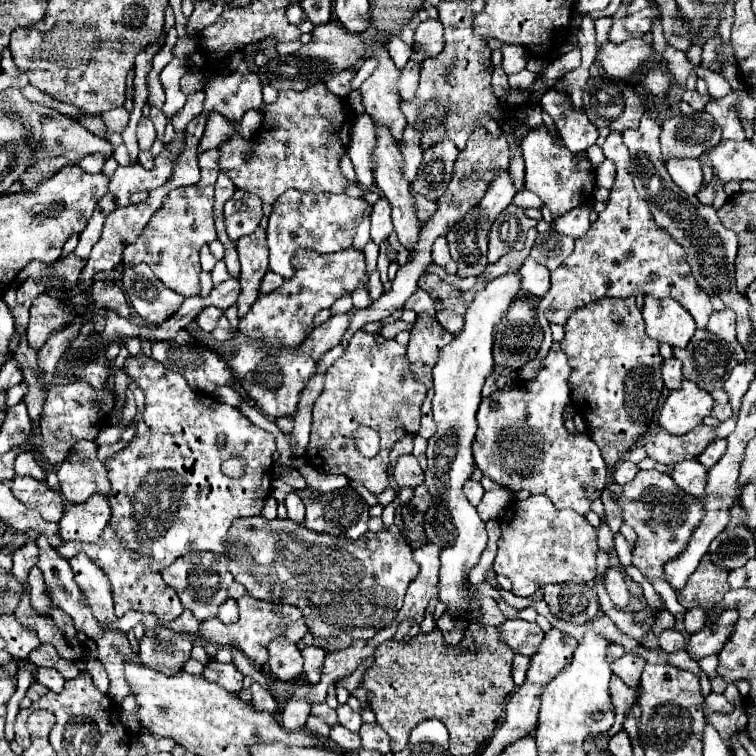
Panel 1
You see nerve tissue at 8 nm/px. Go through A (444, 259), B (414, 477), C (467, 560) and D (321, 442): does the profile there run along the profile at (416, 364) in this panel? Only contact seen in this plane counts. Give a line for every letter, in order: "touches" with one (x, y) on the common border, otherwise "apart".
A: apart
B: apart
C: touches (437, 360)
D: touches (413, 371)

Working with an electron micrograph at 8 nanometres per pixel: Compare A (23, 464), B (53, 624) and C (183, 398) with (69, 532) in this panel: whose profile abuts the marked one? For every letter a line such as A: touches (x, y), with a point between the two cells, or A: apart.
A: apart
B: apart
C: touches (110, 508)

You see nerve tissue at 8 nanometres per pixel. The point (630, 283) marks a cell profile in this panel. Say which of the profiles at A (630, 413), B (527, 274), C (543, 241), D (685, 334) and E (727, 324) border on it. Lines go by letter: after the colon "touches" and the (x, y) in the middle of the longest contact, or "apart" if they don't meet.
A: touches (593, 301)
B: touches (549, 287)
C: touches (566, 257)
D: touches (679, 303)
E: touches (708, 320)

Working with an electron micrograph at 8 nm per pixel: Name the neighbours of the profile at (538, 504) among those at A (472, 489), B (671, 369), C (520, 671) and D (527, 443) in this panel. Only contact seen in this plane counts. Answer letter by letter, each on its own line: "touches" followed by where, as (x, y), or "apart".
A: apart
B: apart
C: apart
D: touches (556, 507)

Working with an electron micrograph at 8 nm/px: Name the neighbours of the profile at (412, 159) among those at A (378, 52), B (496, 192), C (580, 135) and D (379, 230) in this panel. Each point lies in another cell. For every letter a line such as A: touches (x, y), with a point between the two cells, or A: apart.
A: touches (402, 133)
B: apart
C: apart
D: apart

